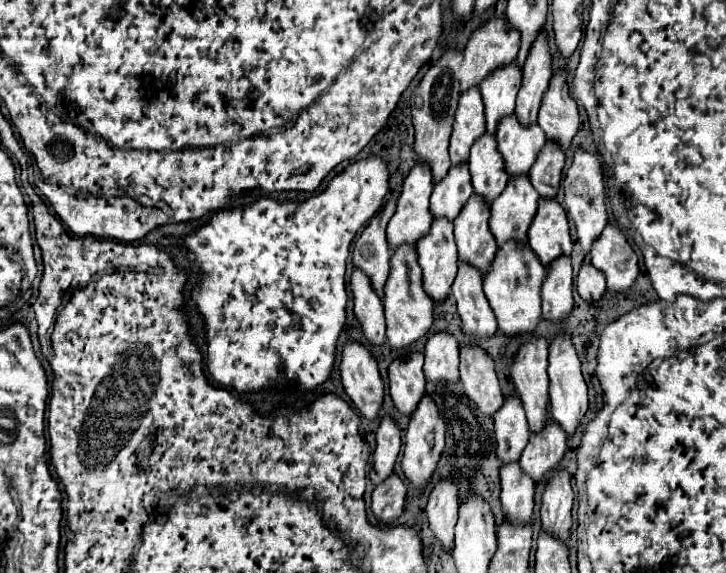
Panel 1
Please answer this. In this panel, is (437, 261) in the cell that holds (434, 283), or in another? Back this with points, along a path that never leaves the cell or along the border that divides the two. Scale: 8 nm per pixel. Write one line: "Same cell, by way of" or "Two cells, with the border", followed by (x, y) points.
Same cell, by way of (429, 271)

